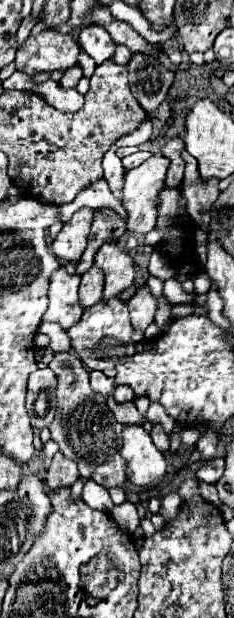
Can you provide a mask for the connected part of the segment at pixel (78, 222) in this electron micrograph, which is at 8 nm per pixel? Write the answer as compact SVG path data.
M81 208L79 212L73 214L73 218L61 228L59 236L53 242L53 254L59 260L67 262L79 262L87 240L91 232L91 222L93 222L93 210Z

